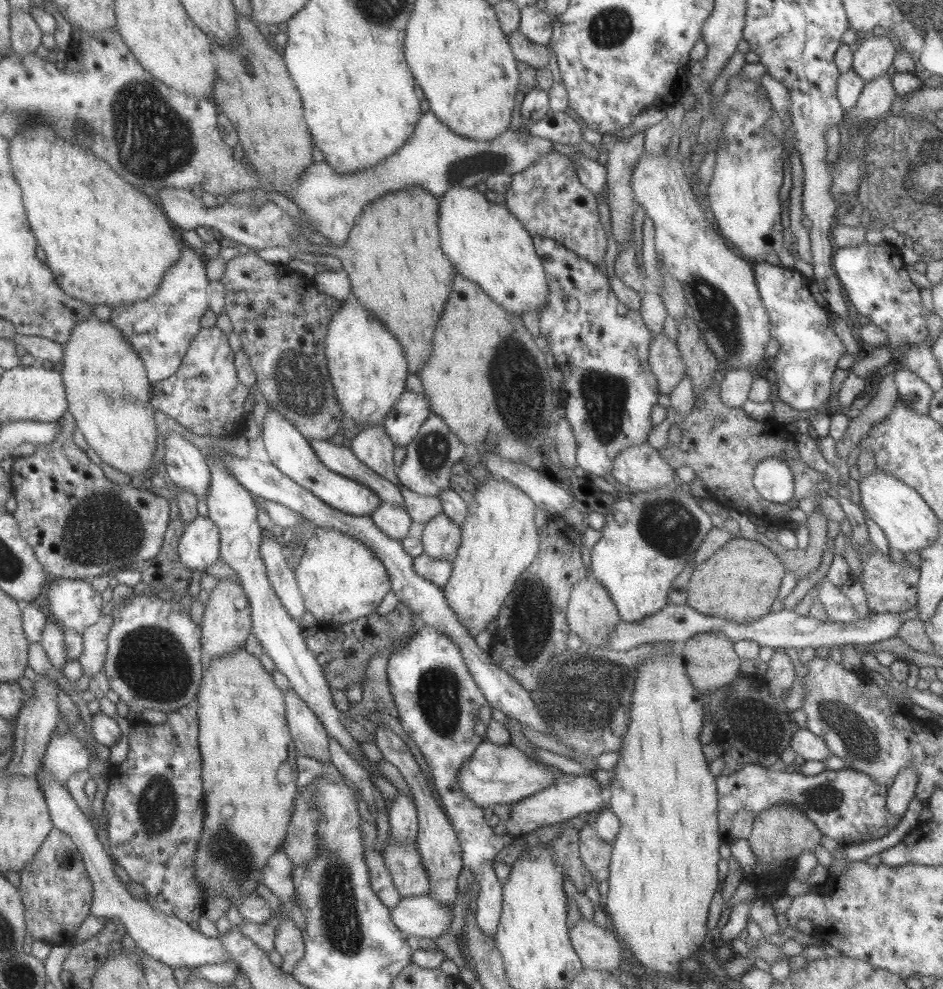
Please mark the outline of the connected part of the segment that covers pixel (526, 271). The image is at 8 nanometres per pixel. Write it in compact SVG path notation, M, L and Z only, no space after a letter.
M455 185L446 189L445 193L439 197L438 204L437 227L440 247L454 271L459 272L465 279L477 283L481 291L507 313L521 316L523 311L528 309L534 309L536 312L539 309L540 312L548 294L541 260L535 253L532 237L526 232L521 222L507 210L505 204L496 205L489 202L474 186L463 188Z

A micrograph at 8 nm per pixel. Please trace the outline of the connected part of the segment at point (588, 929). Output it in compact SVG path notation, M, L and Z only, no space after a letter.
M580 918L569 929L569 940L583 967L609 972L610 970L620 968L623 944L609 926L599 927L592 919L585 920Z

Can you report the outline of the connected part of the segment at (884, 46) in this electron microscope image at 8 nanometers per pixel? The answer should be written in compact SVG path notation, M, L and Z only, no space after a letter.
M866 36L853 51L851 69L863 82L867 82L889 70L897 46L887 38Z

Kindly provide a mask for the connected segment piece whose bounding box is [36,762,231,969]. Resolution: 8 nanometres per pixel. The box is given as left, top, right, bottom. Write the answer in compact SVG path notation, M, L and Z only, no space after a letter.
M41 762L36 777L42 781L42 793L48 808L52 827L67 834L84 862L84 867L93 886L93 898L89 914L95 917L117 918L125 932L133 939L137 950L171 967L200 967L211 963L221 963L231 958L225 946L216 937L207 937L175 916L167 916L154 909L144 899L135 899L127 891L125 883L120 882L113 871L110 856L97 840L96 823L87 819L69 792L52 774L42 772Z

